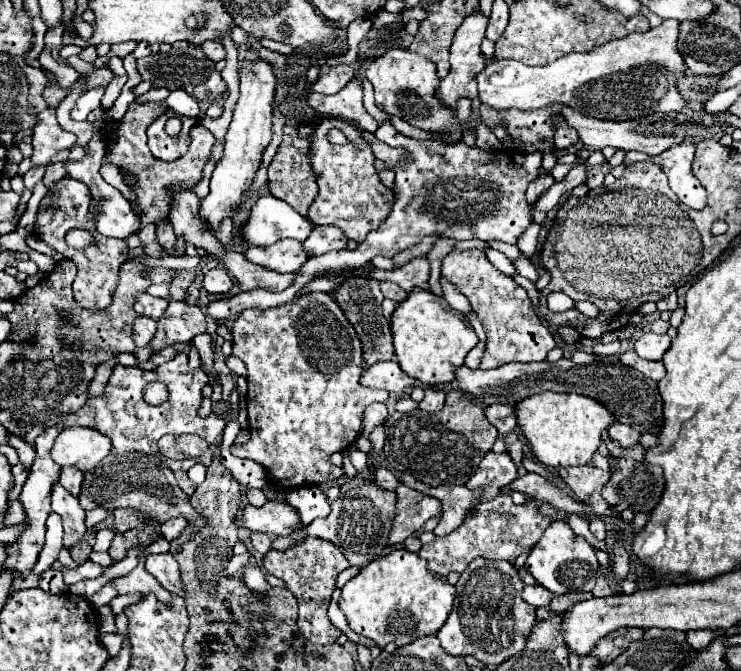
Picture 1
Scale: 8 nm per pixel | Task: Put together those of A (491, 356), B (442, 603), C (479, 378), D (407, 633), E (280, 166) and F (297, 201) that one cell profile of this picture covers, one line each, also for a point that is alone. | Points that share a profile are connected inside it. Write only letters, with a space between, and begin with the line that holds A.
A
B D
C
E F

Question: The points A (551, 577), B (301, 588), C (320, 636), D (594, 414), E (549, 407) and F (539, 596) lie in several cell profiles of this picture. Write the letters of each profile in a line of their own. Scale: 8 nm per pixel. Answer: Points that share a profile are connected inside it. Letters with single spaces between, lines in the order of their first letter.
A
B C
D E
F

